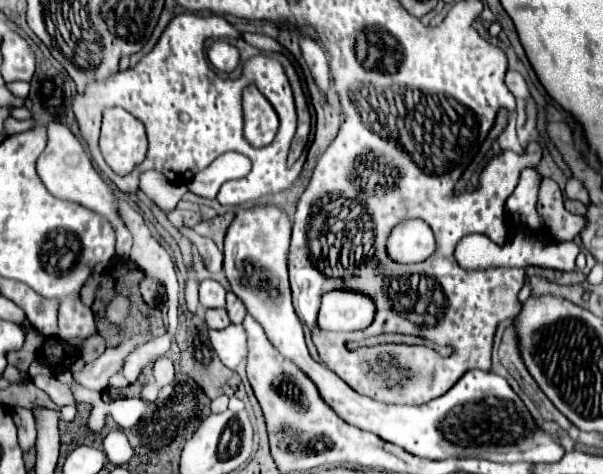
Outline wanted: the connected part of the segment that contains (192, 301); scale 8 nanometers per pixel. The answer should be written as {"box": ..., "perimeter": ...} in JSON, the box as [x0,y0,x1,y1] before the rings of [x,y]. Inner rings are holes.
{"box":[185,266,199,313],"perimeter":[[[187,266],[186,270],[188,274],[188,281],[185,285],[186,306],[191,313],[196,313],[197,306],[199,305],[199,283],[194,276],[195,272],[193,269],[190,266]]]}

